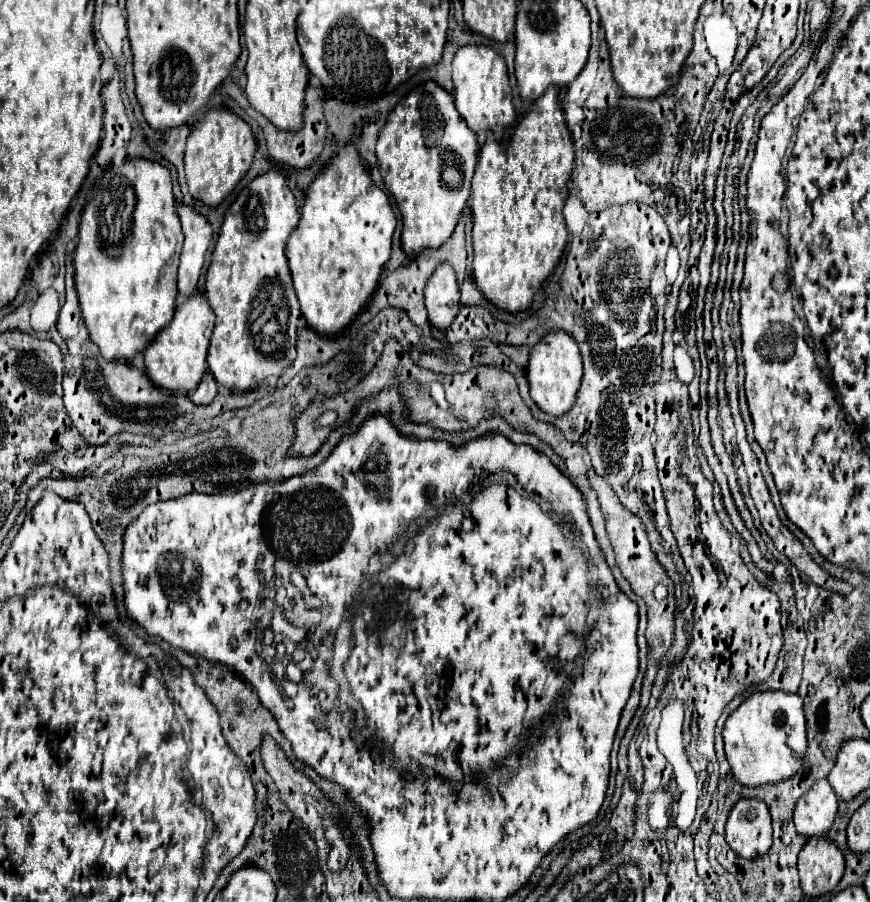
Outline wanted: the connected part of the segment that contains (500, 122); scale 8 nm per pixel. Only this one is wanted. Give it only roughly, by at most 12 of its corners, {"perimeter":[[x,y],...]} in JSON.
{"perimeter":[[483,44],[455,52],[455,106],[497,140],[515,126],[507,66]]}

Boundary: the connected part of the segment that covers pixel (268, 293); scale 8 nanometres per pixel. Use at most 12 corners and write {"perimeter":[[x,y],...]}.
{"perimeter":[[285,178],[225,212],[205,274],[207,366],[253,390],[295,360]]}

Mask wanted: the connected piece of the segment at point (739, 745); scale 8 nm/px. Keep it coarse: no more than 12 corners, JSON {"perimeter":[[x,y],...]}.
{"perimeter":[[755,692],[725,722],[739,784],[779,784],[807,752],[803,700]]}

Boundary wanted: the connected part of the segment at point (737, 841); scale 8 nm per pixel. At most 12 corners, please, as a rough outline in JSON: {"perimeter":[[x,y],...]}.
{"perimeter":[[739,800],[727,818],[731,850],[745,860],[773,844],[767,804]]}

